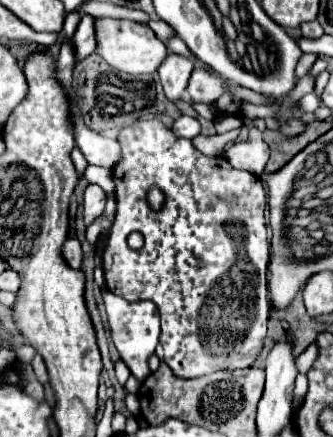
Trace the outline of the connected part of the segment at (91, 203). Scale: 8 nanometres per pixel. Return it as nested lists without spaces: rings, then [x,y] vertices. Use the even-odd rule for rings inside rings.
[[[89,184],[85,194],[83,194],[83,220],[85,226],[91,226],[95,222],[95,218],[99,218],[103,214],[105,208],[105,192],[101,186],[97,184]]]

